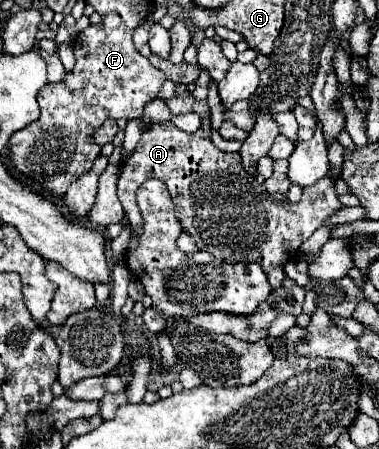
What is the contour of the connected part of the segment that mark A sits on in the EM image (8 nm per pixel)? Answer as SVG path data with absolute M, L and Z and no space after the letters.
M176 85L176 93L166 99L166 105L172 111L172 115L188 113L188 111L198 113L202 117L202 127L196 133L184 133L184 131L176 129L170 121L164 121L164 123L150 125L150 127L144 129L142 139L138 141L136 149L126 159L126 163L122 165L122 173L120 173L120 179L118 179L118 199L120 199L124 211L128 215L130 223L136 229L142 227L140 209L136 205L136 189L148 179L160 179L168 187L168 191L170 191L170 195L176 203L176 217L180 219L184 231L192 235L192 239L196 241L200 251L208 251L210 255L214 255L214 257L218 257L226 263L254 261L264 269L270 285L274 289L280 287L282 281L284 281L284 263L288 259L296 257L298 247L322 225L322 221L326 217L330 217L338 209L342 209L342 203L338 201L338 193L334 189L334 181L330 177L324 177L324 179L316 181L314 185L304 187L300 203L276 201L268 195L266 187L256 181L256 177L248 175L242 169L240 153L224 153L212 143L208 101L198 101L198 99L192 97L192 91L186 85Z

